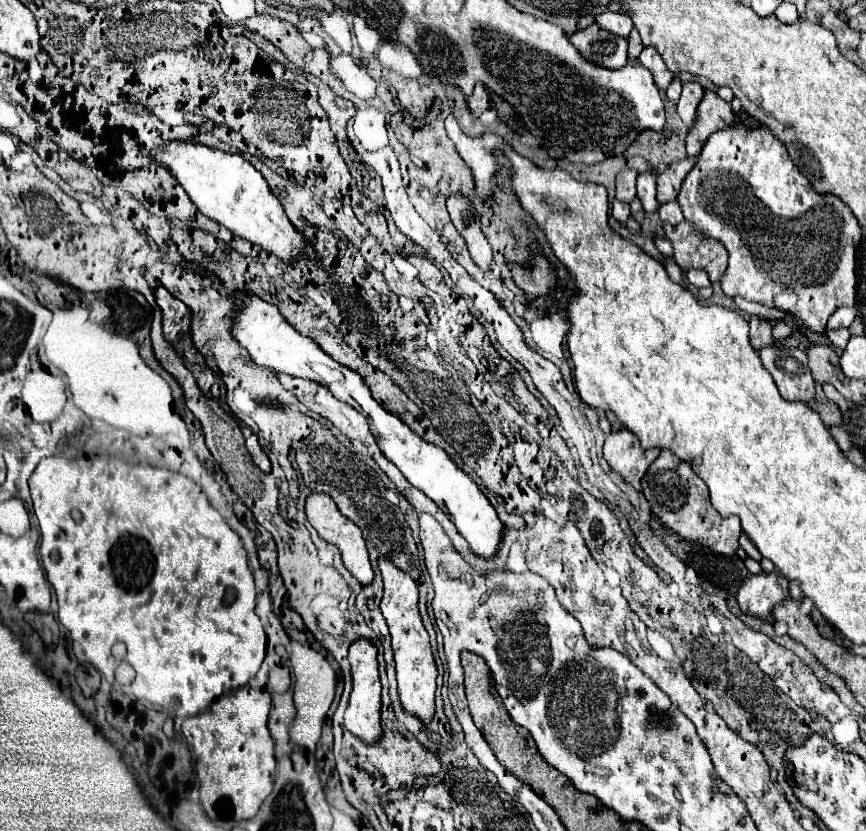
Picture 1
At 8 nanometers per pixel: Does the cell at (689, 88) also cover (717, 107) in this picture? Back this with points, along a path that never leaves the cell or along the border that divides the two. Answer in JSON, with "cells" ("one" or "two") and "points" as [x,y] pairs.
{"cells":"two","points":[[688,127],[691,127],[693,125],[694,115],[697,111],[697,106],[701,101],[702,95],[704,94],[704,89]]}

